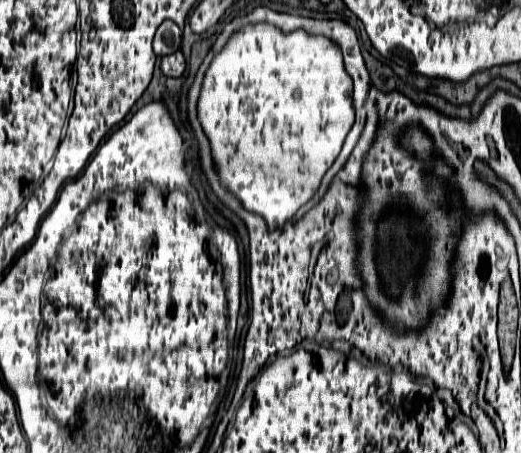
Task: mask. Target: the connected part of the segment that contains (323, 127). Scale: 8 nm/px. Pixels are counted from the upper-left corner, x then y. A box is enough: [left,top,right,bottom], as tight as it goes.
[197,23,355,229]

